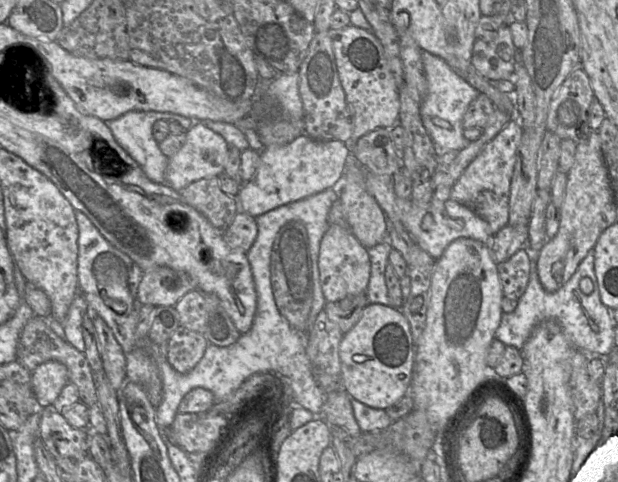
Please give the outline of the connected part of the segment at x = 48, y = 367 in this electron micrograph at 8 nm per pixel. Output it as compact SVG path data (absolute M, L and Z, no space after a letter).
M57 361L44 362L32 371L31 383L39 405L52 407L63 387L69 383L68 369Z

